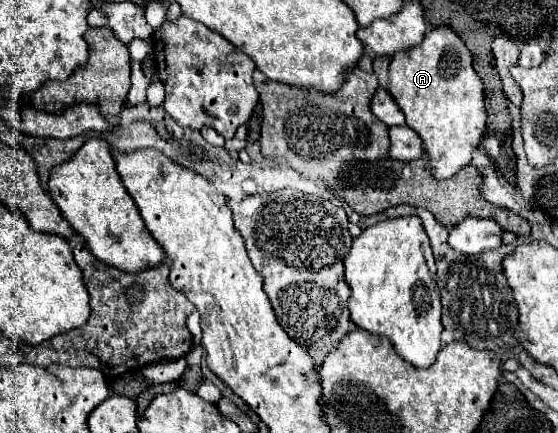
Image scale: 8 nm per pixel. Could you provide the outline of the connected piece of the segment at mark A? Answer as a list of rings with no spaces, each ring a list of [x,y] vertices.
[[[437,25],[429,29],[423,37],[423,41],[417,47],[411,47],[409,51],[399,51],[393,55],[389,65],[389,93],[405,113],[407,125],[417,131],[423,139],[423,145],[427,149],[427,155],[431,159],[431,169],[437,179],[449,179],[459,169],[471,163],[471,155],[481,143],[485,135],[485,91],[483,83],[473,69],[473,57],[463,39],[449,27],[449,25]]]

